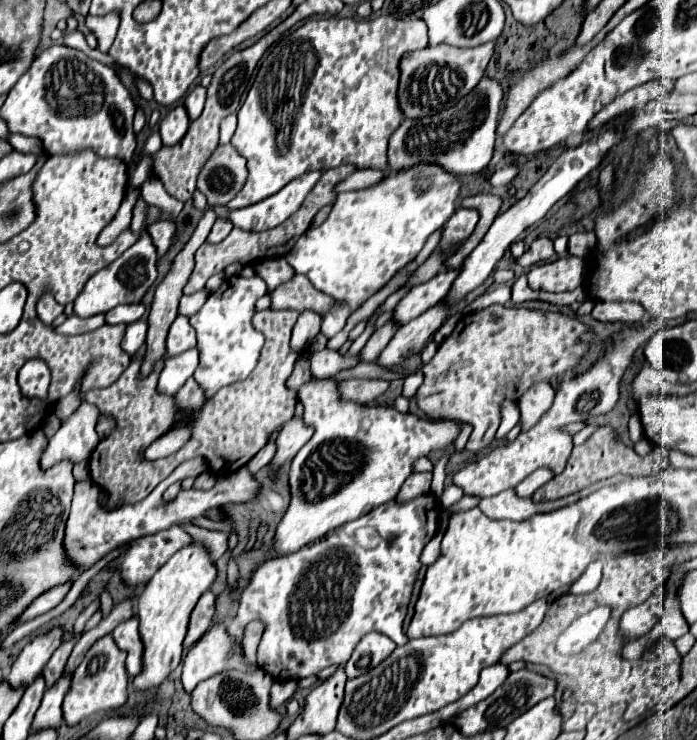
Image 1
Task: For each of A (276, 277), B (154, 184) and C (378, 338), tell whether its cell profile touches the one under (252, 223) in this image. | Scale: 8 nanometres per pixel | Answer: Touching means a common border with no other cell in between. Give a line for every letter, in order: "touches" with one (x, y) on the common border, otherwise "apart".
A: apart
B: apart
C: apart

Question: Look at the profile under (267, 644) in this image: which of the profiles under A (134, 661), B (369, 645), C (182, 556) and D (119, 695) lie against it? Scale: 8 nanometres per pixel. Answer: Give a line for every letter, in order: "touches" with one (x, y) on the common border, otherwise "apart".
A: apart
B: touches (370, 633)
C: apart
D: apart

